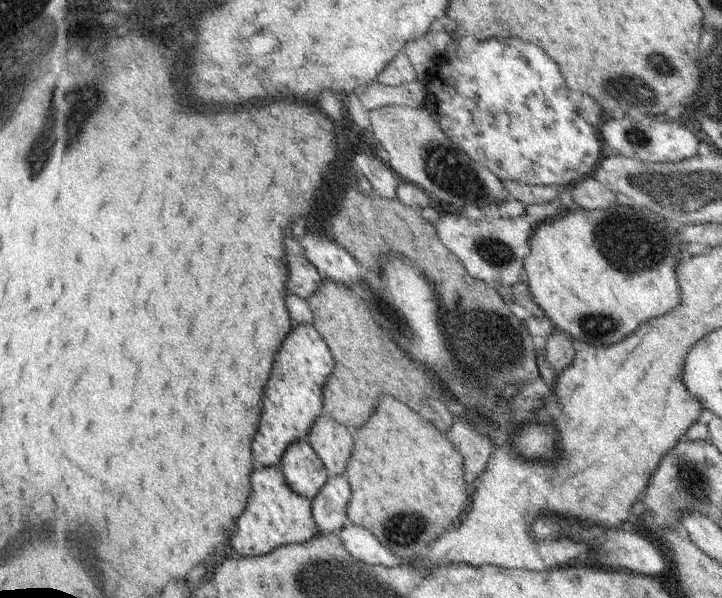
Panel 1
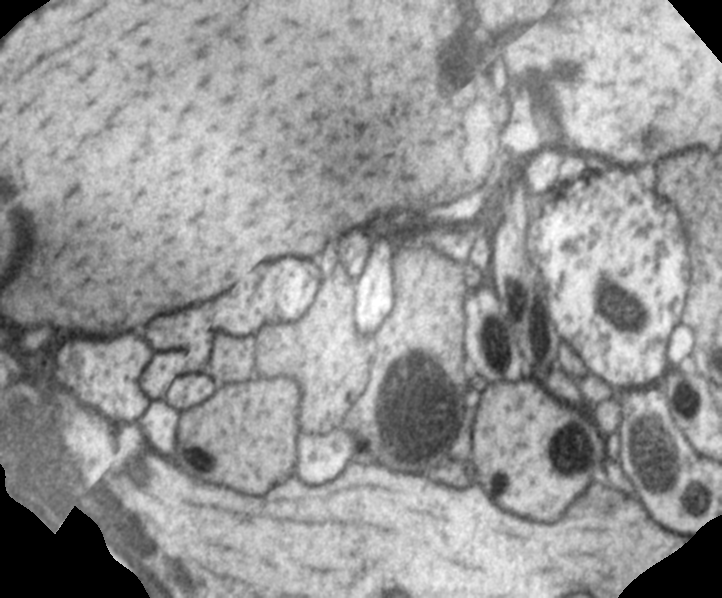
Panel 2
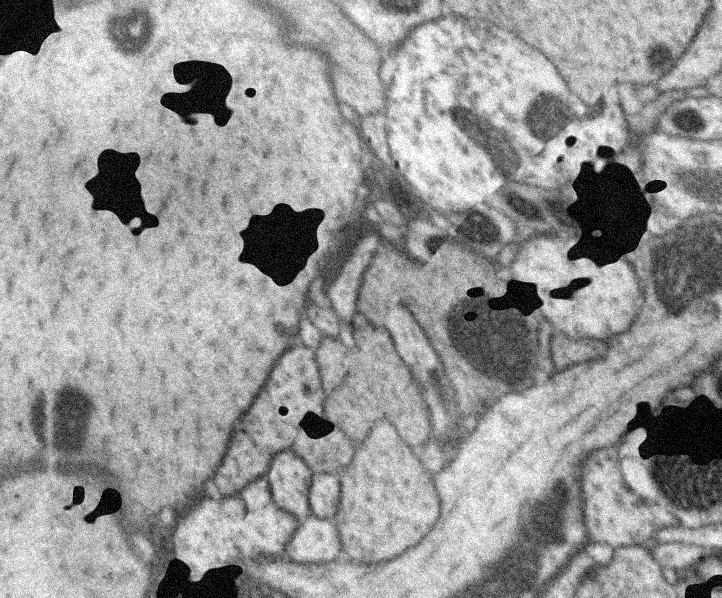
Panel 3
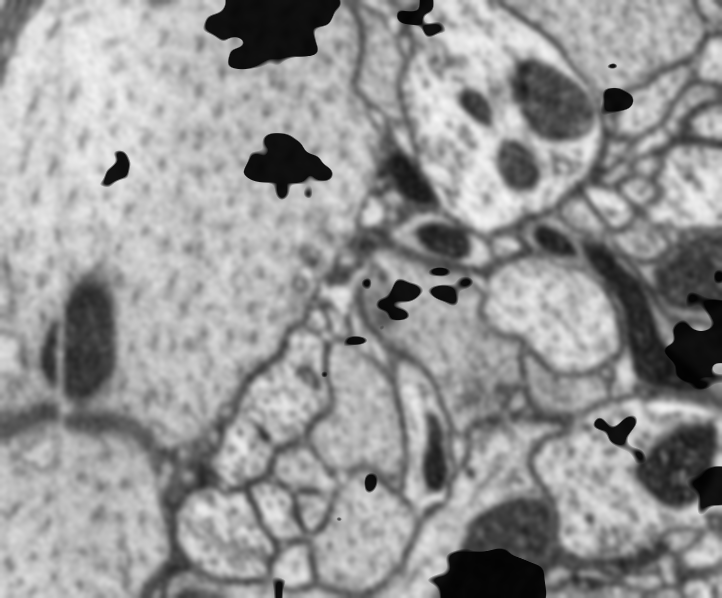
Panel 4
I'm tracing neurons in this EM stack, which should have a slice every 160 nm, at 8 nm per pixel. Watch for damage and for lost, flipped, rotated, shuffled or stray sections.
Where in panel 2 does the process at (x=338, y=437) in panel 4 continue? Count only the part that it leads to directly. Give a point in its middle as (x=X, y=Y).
(x=328, y=361)

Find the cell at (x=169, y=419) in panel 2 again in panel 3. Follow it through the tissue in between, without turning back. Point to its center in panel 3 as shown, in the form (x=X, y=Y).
(x=318, y=540)

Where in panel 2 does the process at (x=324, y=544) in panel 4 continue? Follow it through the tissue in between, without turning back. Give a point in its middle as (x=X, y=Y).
(x=247, y=438)

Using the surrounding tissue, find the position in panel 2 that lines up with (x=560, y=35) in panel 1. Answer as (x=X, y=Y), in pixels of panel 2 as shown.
(x=702, y=268)

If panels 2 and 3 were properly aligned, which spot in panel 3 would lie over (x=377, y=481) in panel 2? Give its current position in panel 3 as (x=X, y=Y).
(x=523, y=407)

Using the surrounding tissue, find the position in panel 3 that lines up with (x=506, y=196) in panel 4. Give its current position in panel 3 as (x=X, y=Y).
(x=517, y=182)

